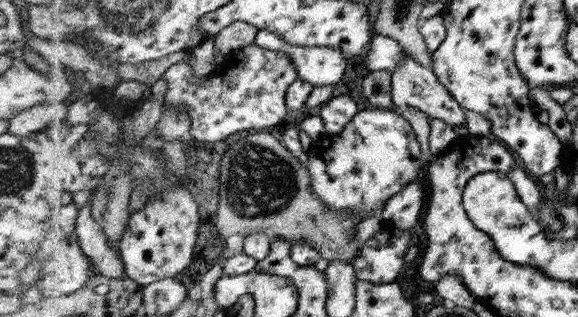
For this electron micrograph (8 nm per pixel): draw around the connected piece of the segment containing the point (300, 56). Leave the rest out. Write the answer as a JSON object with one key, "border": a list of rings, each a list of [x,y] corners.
{"border":[[[262,29],[258,35],[260,47],[288,53],[299,71],[301,80],[315,87],[336,86],[344,77],[347,56],[338,49],[330,47],[300,47],[284,40],[276,32]]]}

